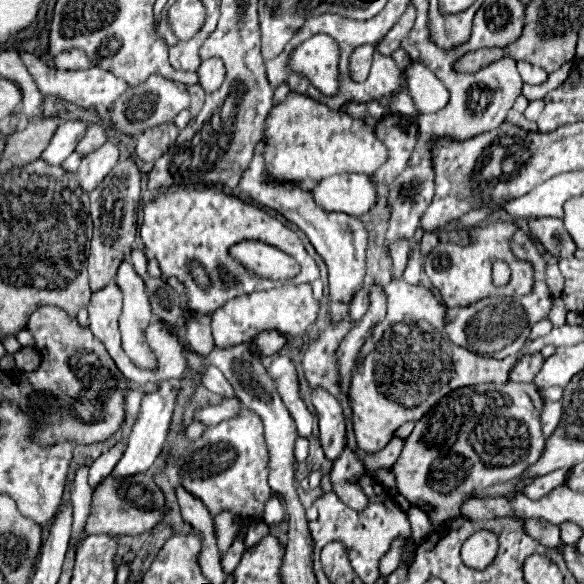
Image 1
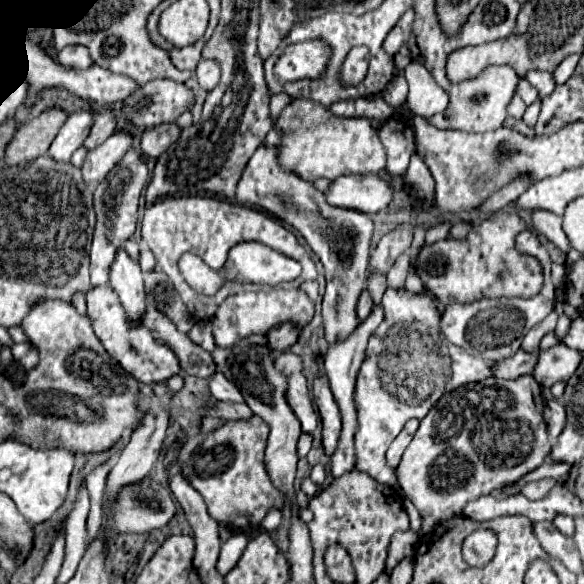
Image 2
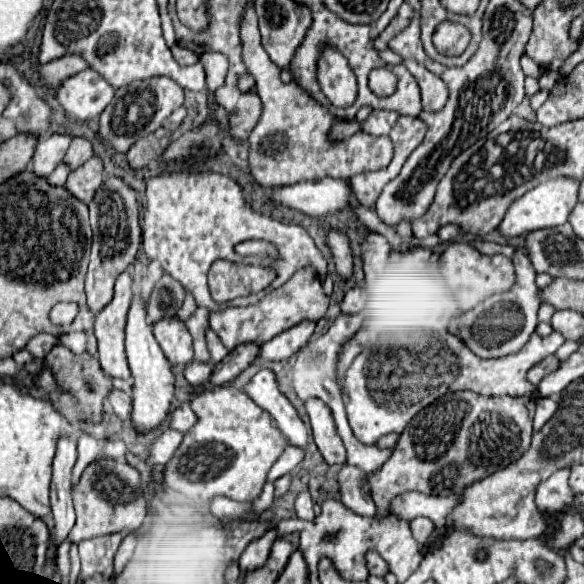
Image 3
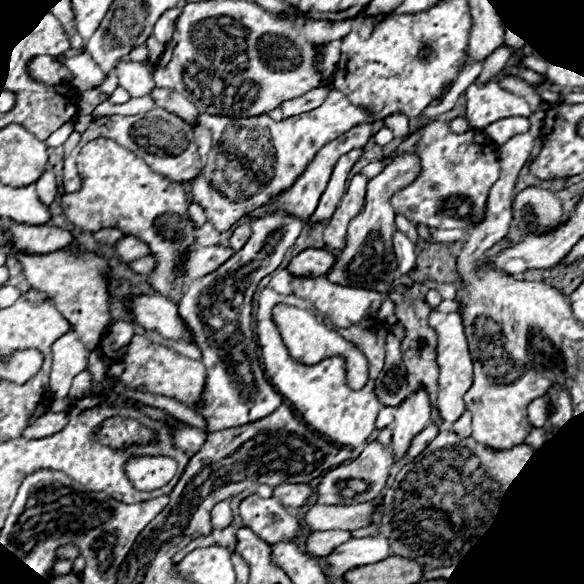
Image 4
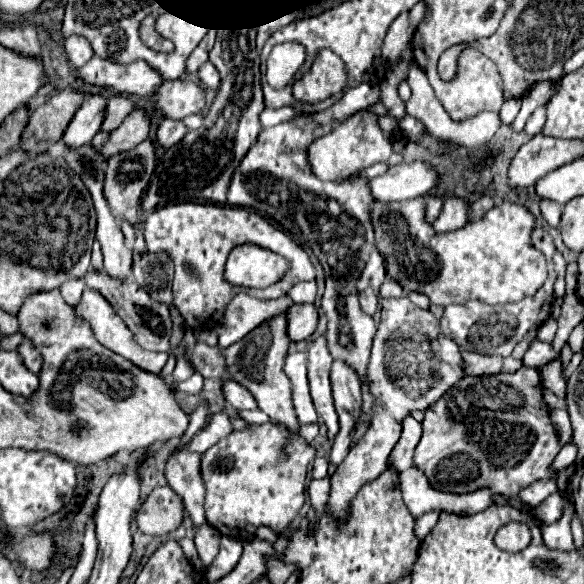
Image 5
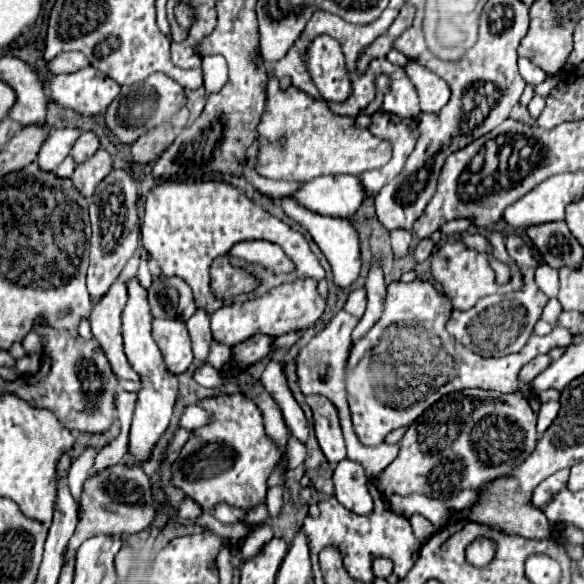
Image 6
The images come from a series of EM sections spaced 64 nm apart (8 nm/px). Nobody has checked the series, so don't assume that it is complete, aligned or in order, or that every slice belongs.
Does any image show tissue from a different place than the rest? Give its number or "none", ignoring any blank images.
none

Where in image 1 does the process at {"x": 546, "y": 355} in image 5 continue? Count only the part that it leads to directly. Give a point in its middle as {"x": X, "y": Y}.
{"x": 557, "y": 371}

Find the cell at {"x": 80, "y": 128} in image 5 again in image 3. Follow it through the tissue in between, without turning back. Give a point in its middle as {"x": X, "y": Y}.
{"x": 52, "y": 150}

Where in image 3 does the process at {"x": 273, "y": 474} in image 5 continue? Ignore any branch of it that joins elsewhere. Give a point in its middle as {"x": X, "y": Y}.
{"x": 228, "y": 454}

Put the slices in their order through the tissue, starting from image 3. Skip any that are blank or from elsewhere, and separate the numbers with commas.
3, 6, 1, 2, 4, 5

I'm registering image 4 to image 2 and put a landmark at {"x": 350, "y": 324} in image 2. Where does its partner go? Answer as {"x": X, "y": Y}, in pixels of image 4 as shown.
{"x": 267, "y": 231}

